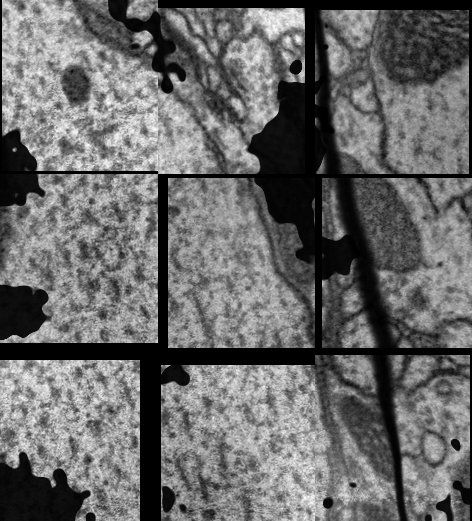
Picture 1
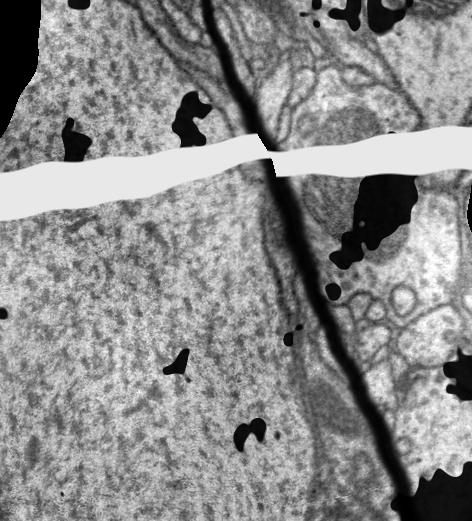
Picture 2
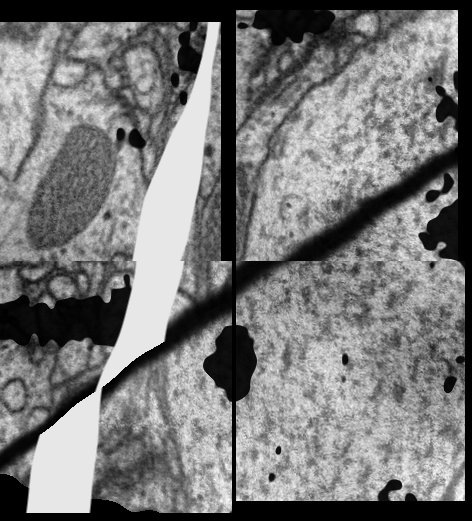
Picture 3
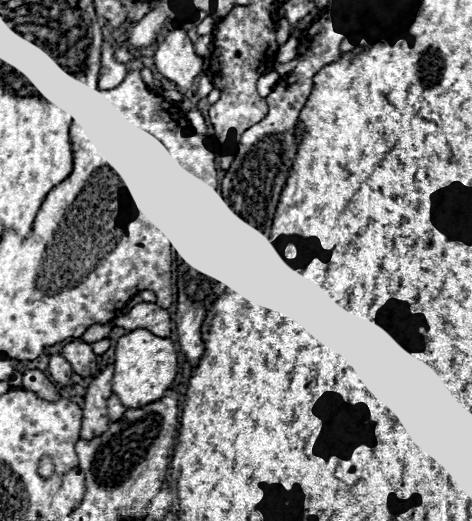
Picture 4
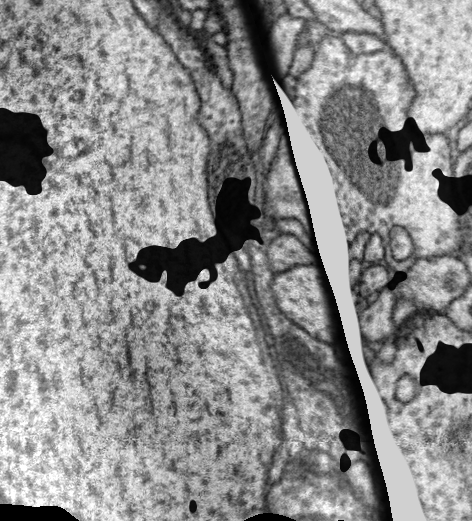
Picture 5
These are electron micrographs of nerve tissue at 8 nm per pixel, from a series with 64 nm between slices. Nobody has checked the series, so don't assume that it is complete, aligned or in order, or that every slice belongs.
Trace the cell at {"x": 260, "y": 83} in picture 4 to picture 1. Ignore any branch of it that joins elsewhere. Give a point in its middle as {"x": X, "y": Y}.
{"x": 235, "y": 105}

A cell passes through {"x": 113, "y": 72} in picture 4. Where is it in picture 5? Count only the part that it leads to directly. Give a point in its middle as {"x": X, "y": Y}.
{"x": 361, "y": 44}

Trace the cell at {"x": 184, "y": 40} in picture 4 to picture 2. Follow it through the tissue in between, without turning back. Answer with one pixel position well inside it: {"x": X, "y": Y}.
{"x": 275, "y": 88}

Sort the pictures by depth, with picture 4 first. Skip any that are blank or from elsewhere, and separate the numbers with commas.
4, 1, 3, 5, 2

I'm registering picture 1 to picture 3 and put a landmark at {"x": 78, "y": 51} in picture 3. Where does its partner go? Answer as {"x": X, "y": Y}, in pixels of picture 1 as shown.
{"x": 357, "y": 80}

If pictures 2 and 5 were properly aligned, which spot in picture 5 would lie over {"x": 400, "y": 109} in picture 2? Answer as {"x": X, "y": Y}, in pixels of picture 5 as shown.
{"x": 406, "y": 84}

